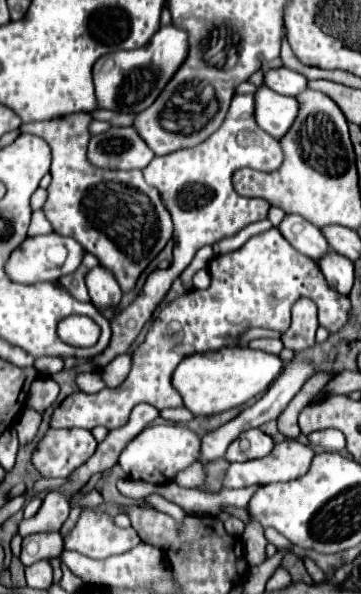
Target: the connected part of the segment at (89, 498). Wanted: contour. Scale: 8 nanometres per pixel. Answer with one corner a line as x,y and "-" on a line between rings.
93,489
93,491
85,493
85,495
81,495
81,493
73,495
71,497
71,505
75,505
75,503
79,503
81,507
85,507
85,505
103,505
103,497
101,497
99,491

